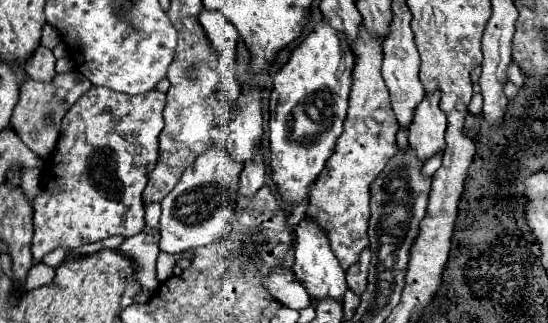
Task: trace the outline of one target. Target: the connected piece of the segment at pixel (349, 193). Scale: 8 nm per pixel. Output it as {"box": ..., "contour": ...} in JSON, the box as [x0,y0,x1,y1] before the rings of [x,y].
{"box":[308,24,398,270],"contour":[[[360,24],[360,34],[352,42],[352,52],[356,54],[354,82],[350,90],[350,108],[344,122],[344,132],[336,142],[334,154],[328,158],[322,174],[312,184],[308,216],[316,218],[324,232],[328,234],[332,252],[340,260],[340,266],[348,270],[358,254],[368,246],[368,218],[370,218],[370,184],[378,178],[380,170],[386,166],[388,158],[396,154],[396,132],[398,120],[390,106],[390,94],[380,74],[382,68],[382,38],[370,34],[364,24]]]}

